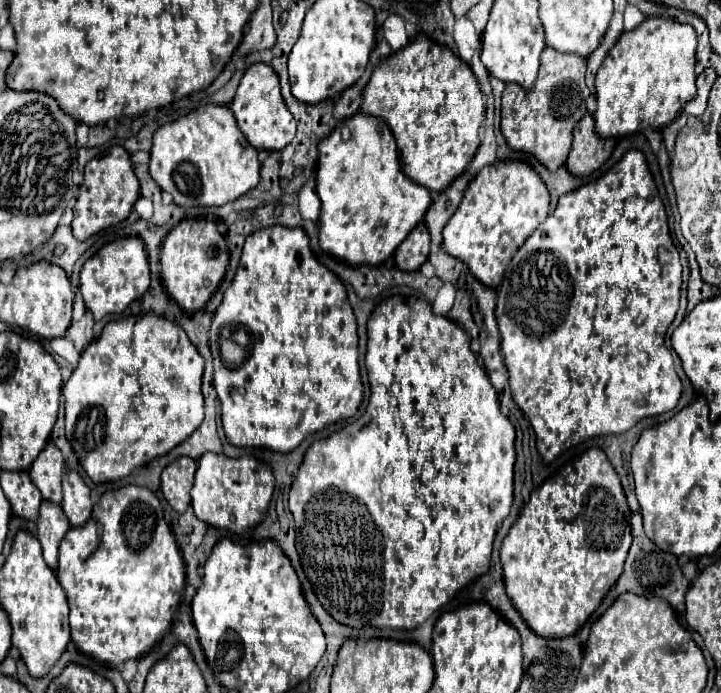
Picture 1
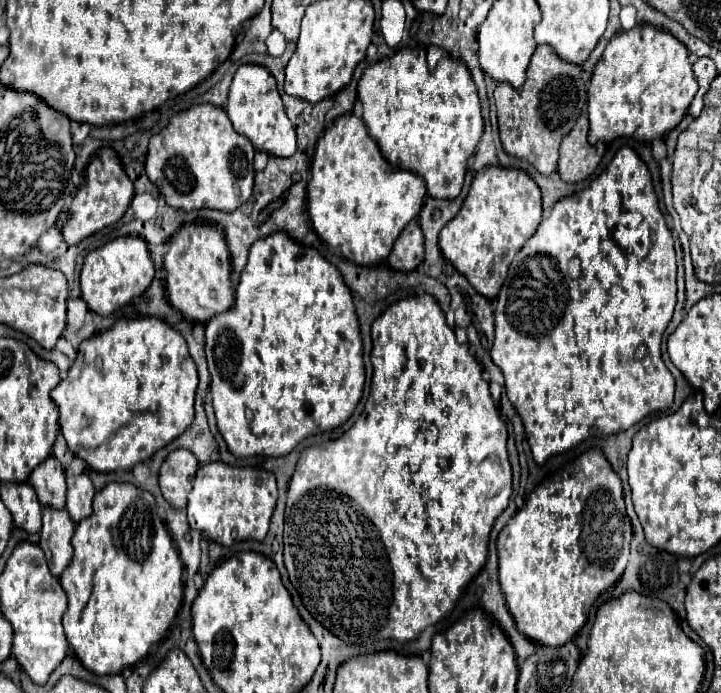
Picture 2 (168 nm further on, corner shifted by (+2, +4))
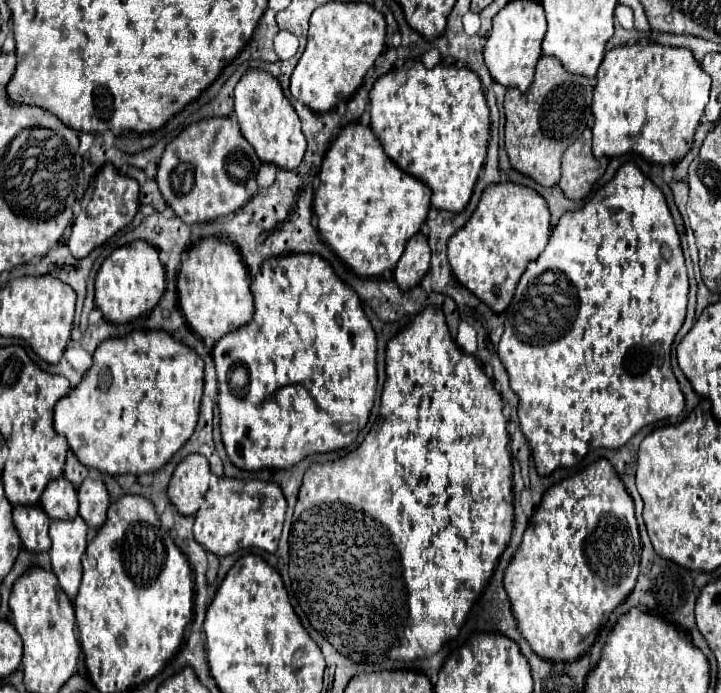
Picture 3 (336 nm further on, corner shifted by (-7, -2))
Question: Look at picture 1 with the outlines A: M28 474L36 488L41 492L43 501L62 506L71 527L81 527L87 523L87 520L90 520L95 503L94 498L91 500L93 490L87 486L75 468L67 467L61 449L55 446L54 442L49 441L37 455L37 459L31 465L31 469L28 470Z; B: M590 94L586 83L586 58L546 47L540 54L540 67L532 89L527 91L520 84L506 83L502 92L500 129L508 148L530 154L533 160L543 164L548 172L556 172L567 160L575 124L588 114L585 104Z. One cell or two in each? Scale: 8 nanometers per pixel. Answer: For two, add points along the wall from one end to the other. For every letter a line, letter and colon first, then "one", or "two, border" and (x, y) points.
A: two, border (67, 467), (61, 479), (61, 504)
B: one

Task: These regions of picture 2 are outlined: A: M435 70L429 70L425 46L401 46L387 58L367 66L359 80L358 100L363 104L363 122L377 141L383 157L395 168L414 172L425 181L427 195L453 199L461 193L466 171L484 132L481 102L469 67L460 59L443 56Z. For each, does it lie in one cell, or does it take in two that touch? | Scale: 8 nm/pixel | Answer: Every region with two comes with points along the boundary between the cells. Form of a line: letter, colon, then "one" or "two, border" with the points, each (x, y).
A: one

